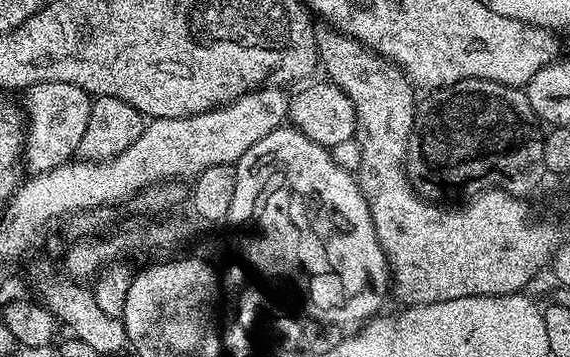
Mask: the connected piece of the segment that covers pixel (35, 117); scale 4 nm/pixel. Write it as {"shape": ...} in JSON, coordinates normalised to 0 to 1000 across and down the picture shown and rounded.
{"shape":[[[75,230],[42,249],[40,269],[40,314],[47,328],[42,468],[53,485],[67,487],[123,457],[137,434],[146,375],[153,364],[153,331],[160,331],[163,280],[158,261],[125,230]]]}

